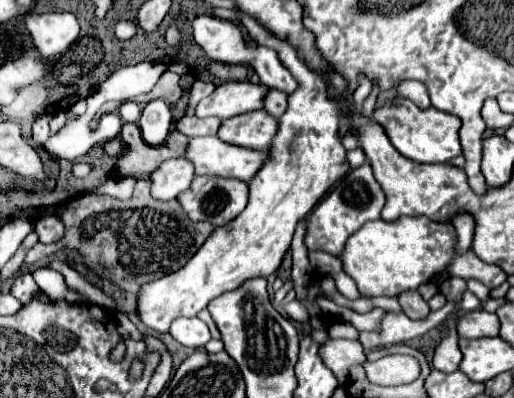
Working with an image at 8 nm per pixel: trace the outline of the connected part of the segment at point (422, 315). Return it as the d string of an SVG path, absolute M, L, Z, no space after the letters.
M404 291L404 293L400 293L398 303L402 305L404 313L406 313L410 319L426 319L428 313L430 313L428 303L420 297L418 291Z

